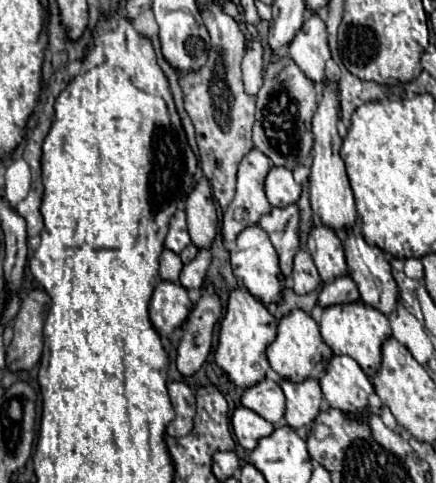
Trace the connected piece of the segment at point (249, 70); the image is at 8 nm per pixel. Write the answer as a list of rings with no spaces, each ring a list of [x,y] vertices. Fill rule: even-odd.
[[[251,41],[243,57],[243,83],[247,95],[257,95],[263,85],[263,47],[259,41]]]

